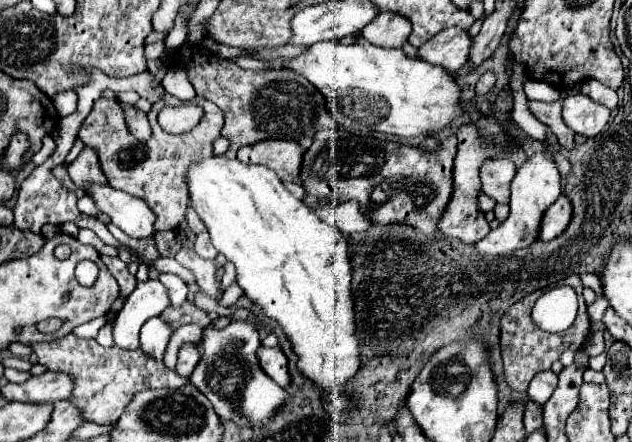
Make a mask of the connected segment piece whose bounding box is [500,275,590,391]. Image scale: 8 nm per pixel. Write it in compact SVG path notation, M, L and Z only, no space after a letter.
M572 275L572 277L568 277L568 279L560 281L560 283L574 287L576 293L578 293L578 303L580 303L578 317L572 323L572 327L568 327L566 331L562 331L562 333L546 333L546 331L540 331L538 325L534 325L530 313L532 313L534 301L540 295L540 291L536 291L532 295L526 295L516 305L510 305L504 311L502 319L500 319L500 345L502 345L502 359L504 359L504 375L506 375L506 383L512 389L516 389L516 391L526 391L528 383L532 381L532 377L538 371L551 369L554 362L559 360L564 349L578 351L582 341L584 341L584 335L590 329L590 319L588 319L588 313L586 313L586 303L582 299L582 281L580 281L580 277Z

